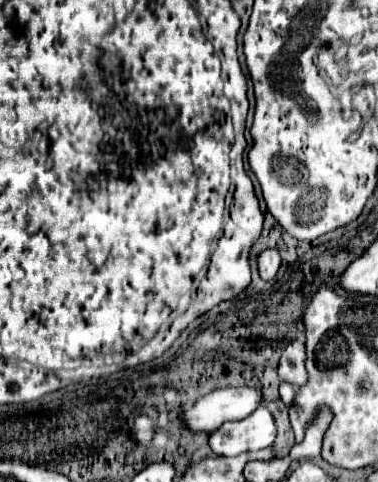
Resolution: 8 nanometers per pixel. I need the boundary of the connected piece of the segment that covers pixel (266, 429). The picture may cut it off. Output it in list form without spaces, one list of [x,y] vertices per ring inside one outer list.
[[[259,406],[253,414],[243,420],[221,424],[209,438],[211,450],[217,456],[239,456],[241,452],[261,450],[275,442],[277,426],[267,410]]]

